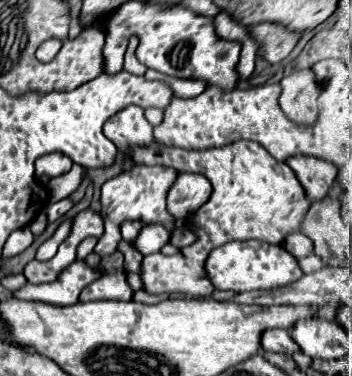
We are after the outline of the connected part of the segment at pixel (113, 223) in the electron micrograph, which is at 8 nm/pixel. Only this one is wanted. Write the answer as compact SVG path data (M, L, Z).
M134 165L132 169L120 173L120 177L114 177L112 181L106 181L102 185L102 195L100 195L100 203L102 209L100 213L104 213L104 235L98 239L94 253L100 256L110 255L116 251L118 241L122 239L120 233L120 225L124 221L140 221L140 223L158 223L164 225L168 231L176 231L176 219L172 215L168 215L166 209L166 191L170 189L170 185L174 183L178 171L172 167L148 167L148 165Z

